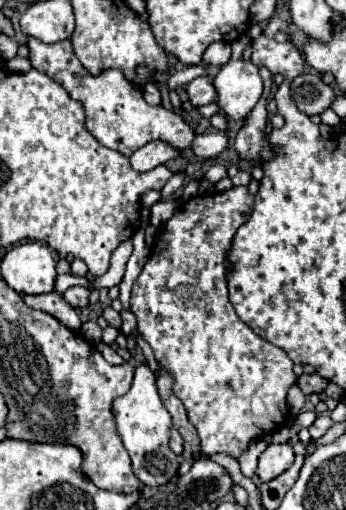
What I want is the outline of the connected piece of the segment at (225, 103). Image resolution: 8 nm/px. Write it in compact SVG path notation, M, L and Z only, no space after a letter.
M247 36L232 42L231 58L213 80L217 90L217 104L221 112L233 120L243 120L263 94L259 68L253 62L243 60L243 49L250 43Z

